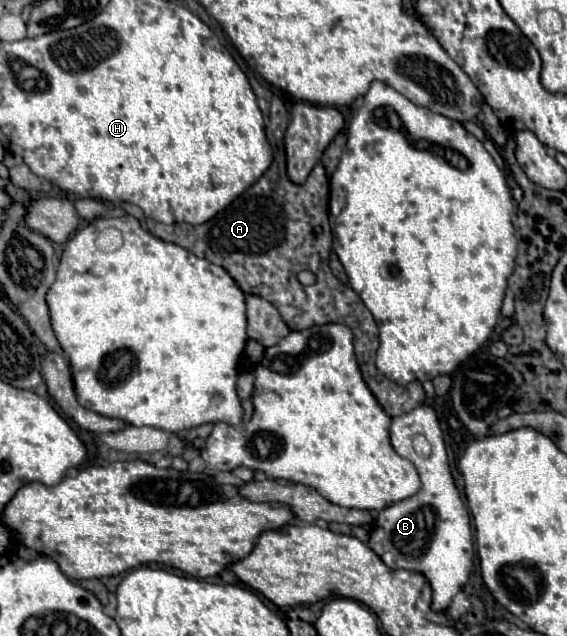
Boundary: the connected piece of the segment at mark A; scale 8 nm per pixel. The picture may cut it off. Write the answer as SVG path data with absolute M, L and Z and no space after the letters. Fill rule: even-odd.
M280 97L272 99L270 107L270 123L266 127L266 137L274 149L274 161L270 169L236 201L232 201L224 211L220 211L214 219L202 223L202 225L188 225L188 223L176 223L176 225L164 225L156 223L154 219L148 219L148 231L164 241L172 241L188 251L192 251L196 257L208 259L214 265L224 267L230 277L238 283L238 287L244 293L260 295L268 301L272 301L280 315L284 317L286 325L294 331L308 329L314 325L326 325L326 323L344 323L352 329L354 337L358 337L358 367L362 371L362 377L376 397L376 401L382 405L382 409L390 415L404 415L418 407L424 399L424 387L420 381L412 381L408 385L398 385L384 375L374 365L376 349L378 349L378 327L372 319L372 313L366 309L362 299L350 289L344 287L330 271L330 253L332 253L332 235L328 225L328 179L326 169L320 163L316 171L312 171L310 181L304 185L296 185L288 179L286 173L286 153L284 153L284 131L288 125L288 111ZM314 225L322 227L322 235L312 235ZM304 269L314 269L314 275L318 277L316 285L304 287L298 281L298 273Z

